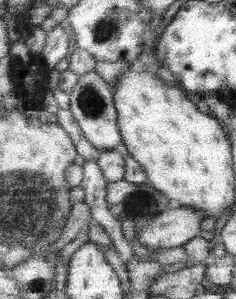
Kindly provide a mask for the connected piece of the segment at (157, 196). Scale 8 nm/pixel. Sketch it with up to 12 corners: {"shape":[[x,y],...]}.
{"shape":[[148,180],[108,185],[117,218],[153,221],[174,205]]}

